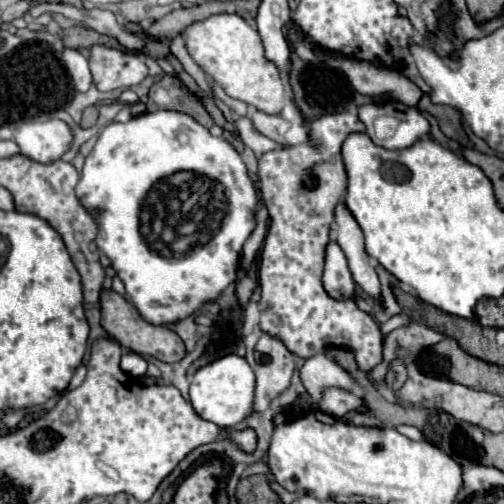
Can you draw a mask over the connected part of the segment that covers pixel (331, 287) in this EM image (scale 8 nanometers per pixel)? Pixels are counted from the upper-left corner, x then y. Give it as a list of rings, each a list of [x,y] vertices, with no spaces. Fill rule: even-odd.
[[[329,241],[327,249],[325,249],[323,285],[325,285],[327,293],[335,299],[337,299],[337,293],[353,293],[353,289],[355,289],[351,271],[347,267],[347,259],[335,241]]]

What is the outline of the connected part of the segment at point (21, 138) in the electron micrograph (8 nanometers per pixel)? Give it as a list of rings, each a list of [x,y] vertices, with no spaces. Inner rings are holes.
[[[59,119],[21,125],[15,133],[15,143],[21,149],[21,155],[39,163],[59,159],[69,149],[71,141],[73,135],[69,125]]]

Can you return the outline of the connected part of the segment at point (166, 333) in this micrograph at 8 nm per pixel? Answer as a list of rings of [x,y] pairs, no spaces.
[[[103,289],[99,303],[101,303],[101,325],[103,325],[103,329],[113,339],[117,339],[125,349],[135,351],[139,355],[155,357],[155,359],[161,359],[161,361],[167,361],[167,363],[179,361],[187,353],[185,345],[183,345],[183,341],[181,341],[181,337],[177,333],[173,333],[165,325],[151,325],[151,323],[147,323],[139,315],[135,305],[131,301],[127,301],[123,295],[115,293],[113,289]]]

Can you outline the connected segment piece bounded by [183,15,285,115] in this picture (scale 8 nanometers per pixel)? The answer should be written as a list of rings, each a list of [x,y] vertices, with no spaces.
[[[211,15],[205,21],[195,21],[185,29],[185,49],[193,61],[215,79],[217,85],[233,99],[245,101],[267,115],[279,115],[285,105],[285,87],[279,69],[265,59],[261,37],[239,15]]]

